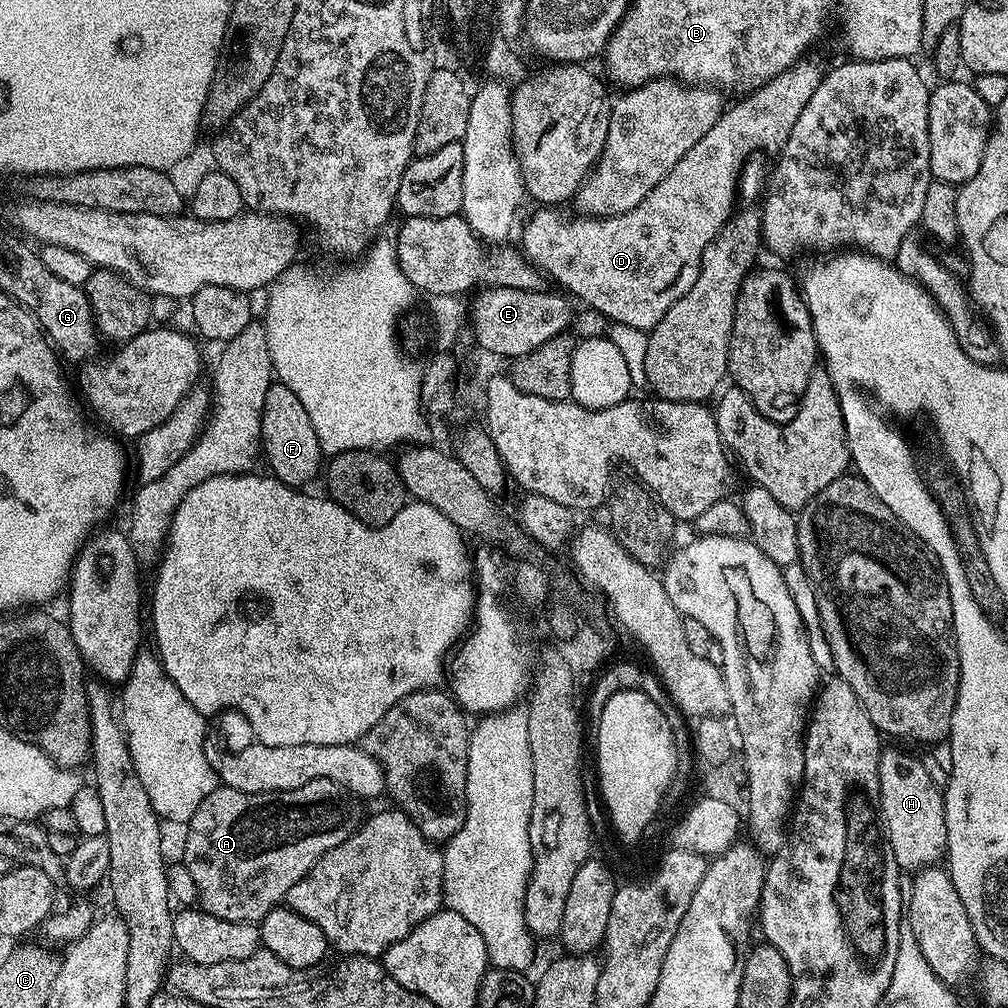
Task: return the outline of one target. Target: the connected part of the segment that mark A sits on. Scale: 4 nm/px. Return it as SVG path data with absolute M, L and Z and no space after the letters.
M315 780L306 786L298 786L298 790L289 792L263 792L262 794L246 794L242 790L234 790L227 786L217 786L209 796L194 810L194 814L189 817L186 825L188 837L184 840L183 863L187 865L190 874L193 875L194 882L197 884L197 894L199 896L199 907L210 913L212 916L222 918L226 922L242 922L243 924L256 924L270 914L270 910L277 907L287 897L290 886L298 882L307 872L314 867L322 857L330 850L342 846L360 827L365 819L366 812L362 809L361 801L353 796L351 792L346 791L342 786L338 786L332 780Z

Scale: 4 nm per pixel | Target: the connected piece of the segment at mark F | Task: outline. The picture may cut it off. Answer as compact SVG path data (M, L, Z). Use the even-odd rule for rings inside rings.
M274 382L268 388L266 402L262 410L262 430L260 431L262 452L268 455L271 475L292 488L303 489L316 475L322 472L322 453L314 424L306 414L306 409L297 394L281 382Z

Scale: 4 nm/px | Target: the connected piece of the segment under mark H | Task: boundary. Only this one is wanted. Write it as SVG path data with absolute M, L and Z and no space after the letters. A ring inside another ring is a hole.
M885 747L878 766L880 783L880 818L894 850L901 873L915 874L923 868L935 868L948 855L944 793L930 778L923 759L903 756L896 748Z

